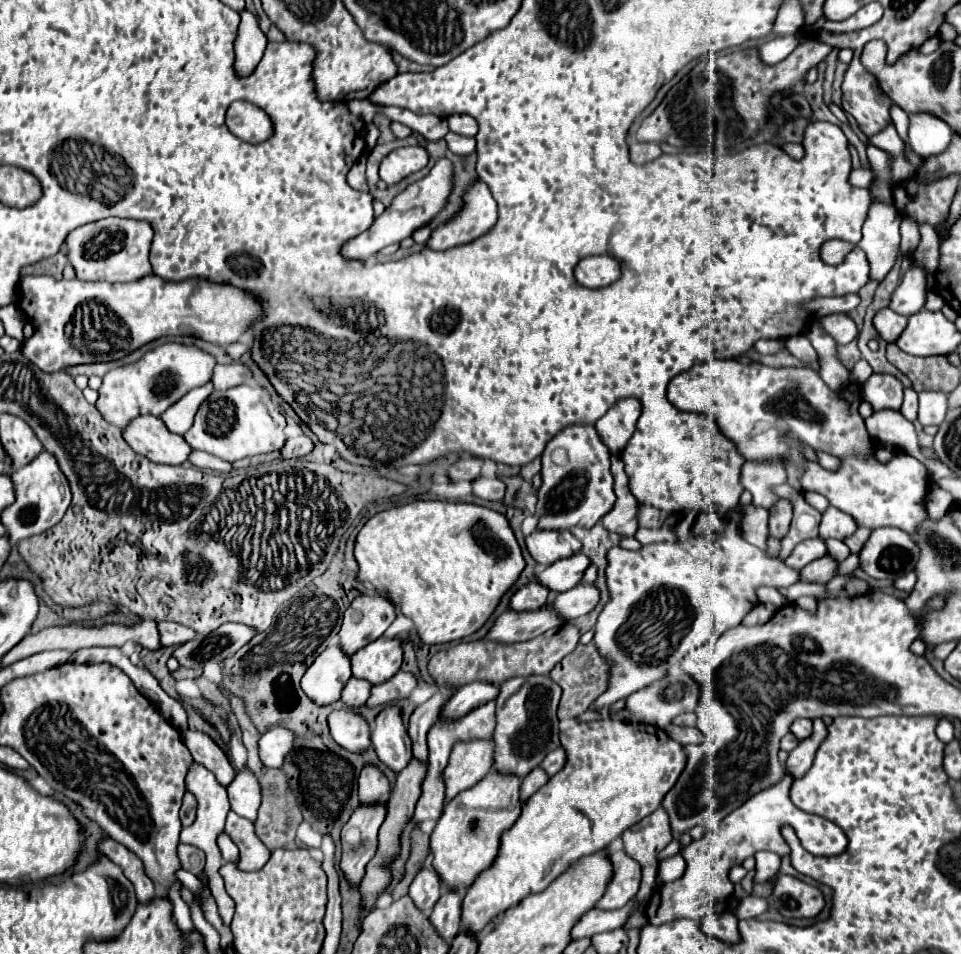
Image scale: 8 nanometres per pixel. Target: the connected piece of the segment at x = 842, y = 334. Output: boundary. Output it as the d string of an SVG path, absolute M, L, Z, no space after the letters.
M829 314L819 318L821 328L837 340L837 344L847 344L857 336L857 326L847 314Z

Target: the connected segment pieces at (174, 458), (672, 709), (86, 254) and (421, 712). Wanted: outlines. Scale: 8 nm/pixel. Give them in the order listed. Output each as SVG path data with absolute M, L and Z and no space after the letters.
M139 416L123 430L127 444L157 464L181 466L189 460L193 448L175 432L169 432L165 422L157 416Z
M685 672L665 676L649 688L637 690L627 698L627 708L639 722L653 726L669 726L671 718L695 712L695 680Z
M103 218L69 232L65 244L69 248L67 258L75 268L79 280L131 282L151 272L151 262L149 262L151 240L153 240L153 226L147 220Z
M441 688L437 694L433 694L425 704L417 706L415 712L411 714L409 726L407 726L407 734L411 738L411 748L413 748L413 758L427 764L427 744L425 744L425 736L429 732L429 728L437 722L437 712L441 712L441 704L445 704L445 700L449 700L449 688Z

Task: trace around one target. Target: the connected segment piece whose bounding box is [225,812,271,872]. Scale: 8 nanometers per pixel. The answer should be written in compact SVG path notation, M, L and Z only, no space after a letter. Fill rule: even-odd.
M229 812L225 832L239 849L238 869L247 872L259 870L268 862L271 852L253 832L253 822Z

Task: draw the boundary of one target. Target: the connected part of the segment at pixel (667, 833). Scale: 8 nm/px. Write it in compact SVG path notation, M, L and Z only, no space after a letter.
M659 806L653 814L649 814L647 818L643 818L641 822L633 824L631 828L623 832L625 852L643 866L643 878L641 878L643 882L637 892L639 900L645 900L655 892L657 888L655 876L657 876L657 866L659 866L657 854L671 840L673 840L673 830L671 830L669 816L663 806Z

